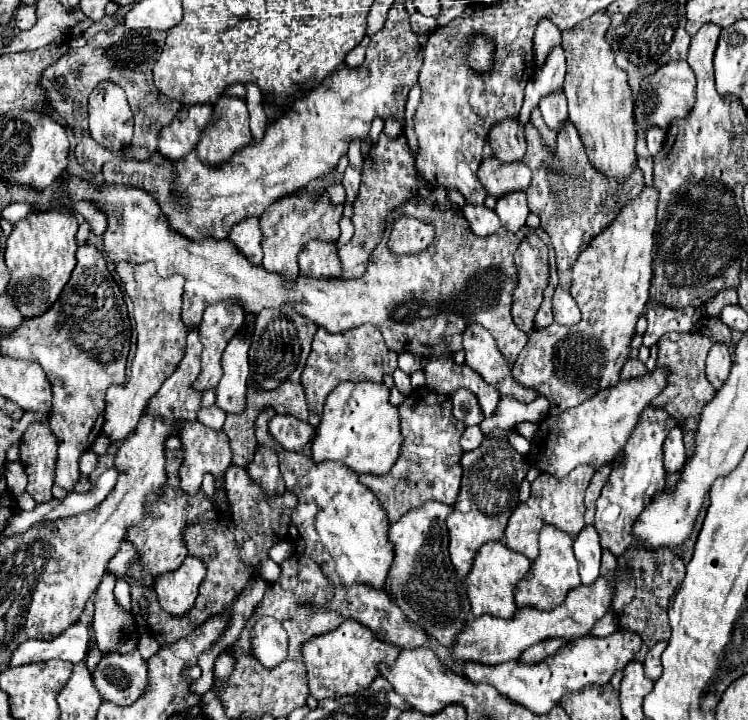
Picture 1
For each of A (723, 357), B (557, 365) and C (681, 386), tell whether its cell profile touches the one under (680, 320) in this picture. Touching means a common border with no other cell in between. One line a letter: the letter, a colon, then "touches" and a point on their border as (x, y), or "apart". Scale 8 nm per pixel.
A: apart
B: touches (646, 305)
C: touches (669, 332)

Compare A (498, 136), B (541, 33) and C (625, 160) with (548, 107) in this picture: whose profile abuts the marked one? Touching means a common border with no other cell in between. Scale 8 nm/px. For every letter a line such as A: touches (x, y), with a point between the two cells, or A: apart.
A: apart
B: apart
C: touches (566, 104)

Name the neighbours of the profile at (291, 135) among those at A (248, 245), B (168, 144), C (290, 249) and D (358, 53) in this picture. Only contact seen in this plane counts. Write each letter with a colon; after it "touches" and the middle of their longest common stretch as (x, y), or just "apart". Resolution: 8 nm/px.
A: touches (240, 222)
B: touches (177, 158)
C: touches (277, 200)
D: touches (364, 57)

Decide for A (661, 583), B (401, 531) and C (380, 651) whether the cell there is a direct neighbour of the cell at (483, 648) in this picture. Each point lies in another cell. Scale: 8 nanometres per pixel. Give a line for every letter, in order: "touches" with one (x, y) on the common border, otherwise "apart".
A: touches (612, 599)
B: touches (460, 631)
C: apart

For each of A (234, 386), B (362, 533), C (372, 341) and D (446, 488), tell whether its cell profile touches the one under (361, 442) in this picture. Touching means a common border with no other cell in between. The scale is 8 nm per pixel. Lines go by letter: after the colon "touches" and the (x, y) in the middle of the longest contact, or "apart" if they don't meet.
A: apart
B: touches (335, 461)
C: touches (336, 387)
D: touches (399, 452)

